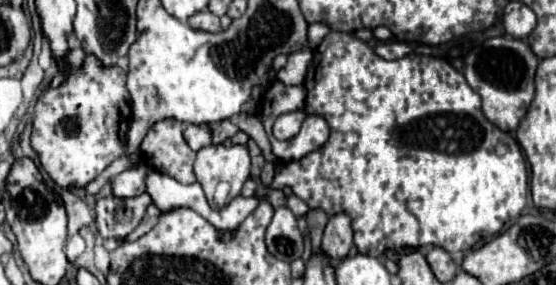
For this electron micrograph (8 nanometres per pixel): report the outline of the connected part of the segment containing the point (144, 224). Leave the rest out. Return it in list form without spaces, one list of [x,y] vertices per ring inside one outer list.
[[[151,204],[151,206],[147,208],[147,212],[145,212],[145,216],[143,216],[141,224],[137,226],[137,230],[133,230],[133,234],[131,234],[131,236],[127,236],[127,240],[135,240],[135,238],[139,238],[139,236],[147,234],[147,232],[155,226],[155,222],[157,222],[159,214],[161,214],[161,210],[157,210],[157,206],[155,206],[155,204]]]

